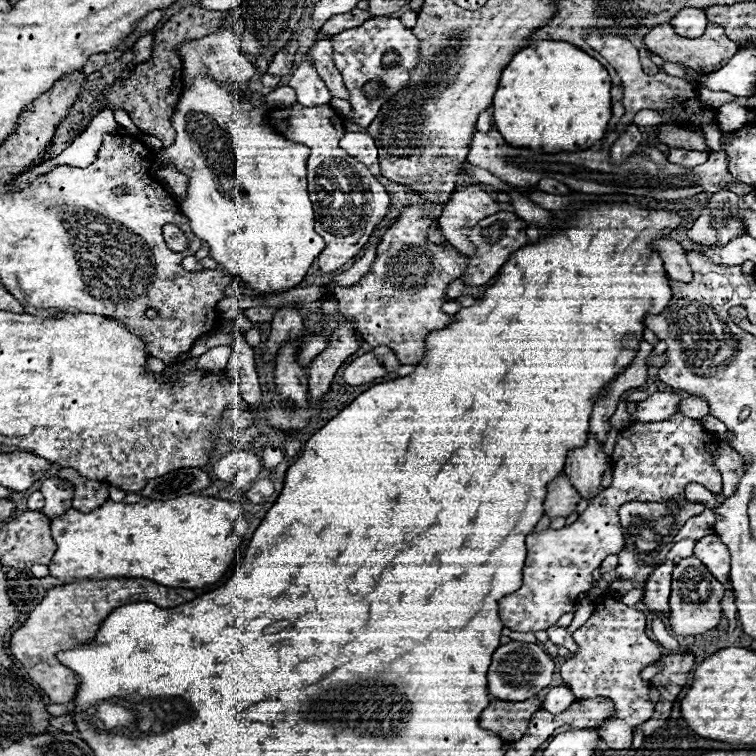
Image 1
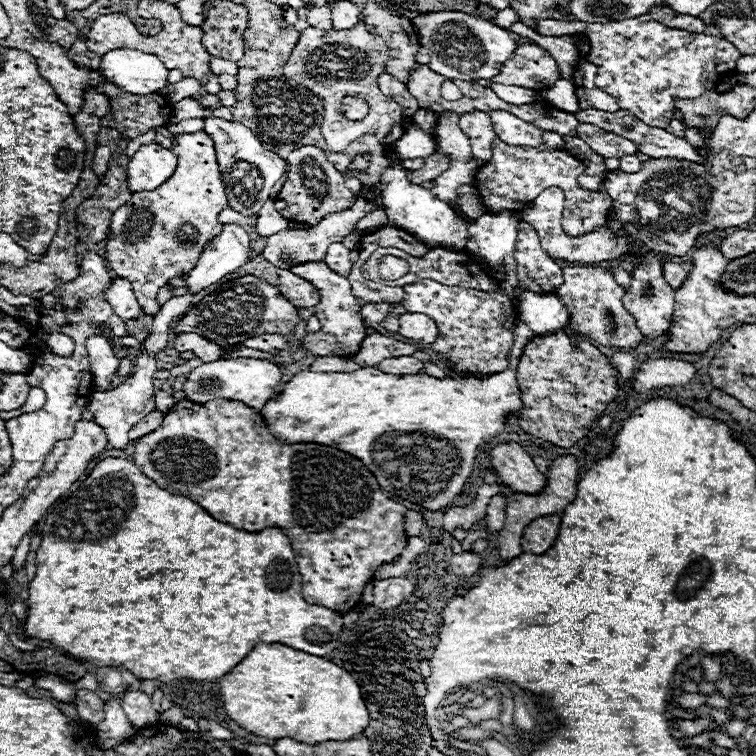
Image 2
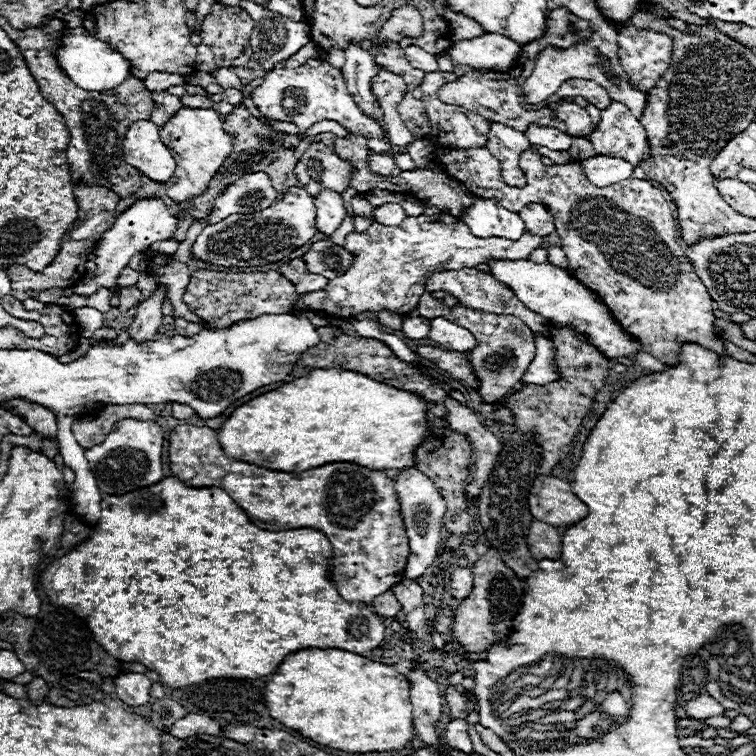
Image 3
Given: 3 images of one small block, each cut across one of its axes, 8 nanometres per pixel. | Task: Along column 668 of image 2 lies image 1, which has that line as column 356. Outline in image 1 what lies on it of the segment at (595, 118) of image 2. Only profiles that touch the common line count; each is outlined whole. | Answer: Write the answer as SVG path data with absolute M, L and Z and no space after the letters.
M346 132L340 140L340 148L346 150L350 156L358 158L360 162L364 162L374 176L380 174L376 144L372 136L368 136L366 132Z

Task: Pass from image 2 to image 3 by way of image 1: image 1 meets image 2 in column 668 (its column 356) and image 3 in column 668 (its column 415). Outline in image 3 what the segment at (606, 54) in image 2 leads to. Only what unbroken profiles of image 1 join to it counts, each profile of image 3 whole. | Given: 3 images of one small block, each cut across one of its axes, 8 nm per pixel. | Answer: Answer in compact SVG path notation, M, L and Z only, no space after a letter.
M622 24L618 30L618 60L628 74L628 82L632 88L650 94L650 90L658 84L666 68L670 66L670 54L672 54L672 38L668 34L656 32L656 30L638 30L632 24Z

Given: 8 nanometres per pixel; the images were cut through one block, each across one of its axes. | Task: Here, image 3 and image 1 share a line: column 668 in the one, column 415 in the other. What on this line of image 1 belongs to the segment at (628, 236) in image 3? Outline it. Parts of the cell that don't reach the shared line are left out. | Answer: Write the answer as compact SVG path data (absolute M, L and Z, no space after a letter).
M412 206L402 212L402 216L388 228L388 232L382 236L382 242L376 250L376 262L372 264L372 272L356 286L350 288L336 288L334 298L338 300L340 312L354 322L360 336L370 346L388 346L396 358L402 364L418 364L424 356L424 336L430 330L444 328L452 322L452 316L442 312L444 290L450 282L458 280L466 268L466 258L460 256L460 252L452 246L440 248L426 240L426 230L436 222L436 218L430 218L430 214L422 206Z

